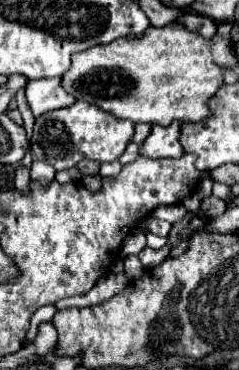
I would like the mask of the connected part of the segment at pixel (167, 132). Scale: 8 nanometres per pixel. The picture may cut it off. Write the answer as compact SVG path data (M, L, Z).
M175 121L173 125L153 125L149 137L143 143L143 155L151 159L163 159L163 157L183 157L183 145L179 143L181 137L181 121Z

